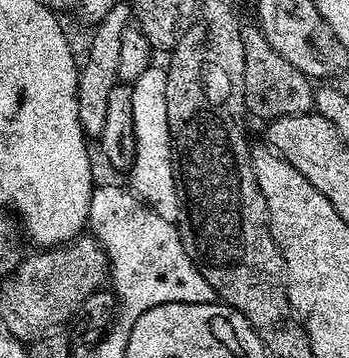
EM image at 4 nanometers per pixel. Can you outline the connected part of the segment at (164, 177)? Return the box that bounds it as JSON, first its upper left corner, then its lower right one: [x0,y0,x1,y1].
[131,68,181,222]

